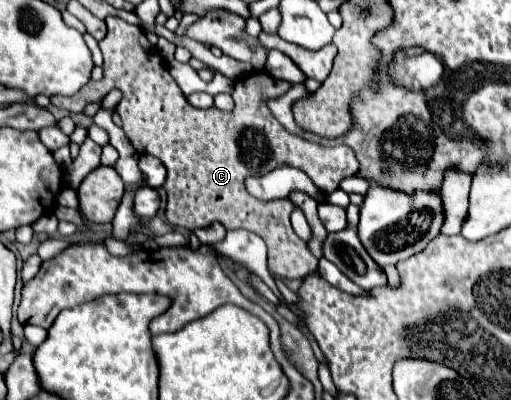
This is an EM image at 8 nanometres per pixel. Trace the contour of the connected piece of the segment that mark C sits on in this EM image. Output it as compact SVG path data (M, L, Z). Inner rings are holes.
M107 17L105 23L109 29L107 37L101 41L101 53L105 59L105 63L103 63L105 77L101 81L89 81L83 89L79 89L79 93L75 93L71 97L53 95L51 103L57 107L63 107L67 111L73 111L73 113L83 113L85 105L101 101L101 91L105 95L111 89L119 89L123 93L123 99L117 103L115 109L119 111L119 115L123 119L123 131L127 133L127 137L135 145L135 149L139 149L139 153L155 155L167 167L167 181L165 181L167 209L165 209L165 213L167 213L167 221L171 225L195 231L199 227L207 227L213 221L219 221L225 225L225 229L253 231L267 243L269 271L275 277L303 279L309 273L313 273L317 269L317 259L309 253L307 245L297 237L292 229L290 217L295 204L290 199L273 200L270 201L270 208L265 208L265 202L253 200L253 195L243 193L243 179L247 175L267 173L273 169L273 165L275 167L289 165L289 167L305 171L319 191L331 193L337 189L341 179L351 177L355 173L355 169L359 167L355 151L349 147L331 147L331 149L321 147L321 149L317 149L317 145L285 131L283 125L273 115L259 113L257 105L263 105L263 98L267 102L270 98L278 97L287 92L292 85L287 81L279 80L279 83L272 83L272 88L263 88L263 73L251 73L245 79L234 83L231 94L234 100L234 109L231 113L225 113L217 107L209 107L209 109L189 107L187 97L183 95L183 91L179 89L175 79L169 75L161 55L147 41L143 29L139 25L131 25L131 23L123 21L119 17Z

